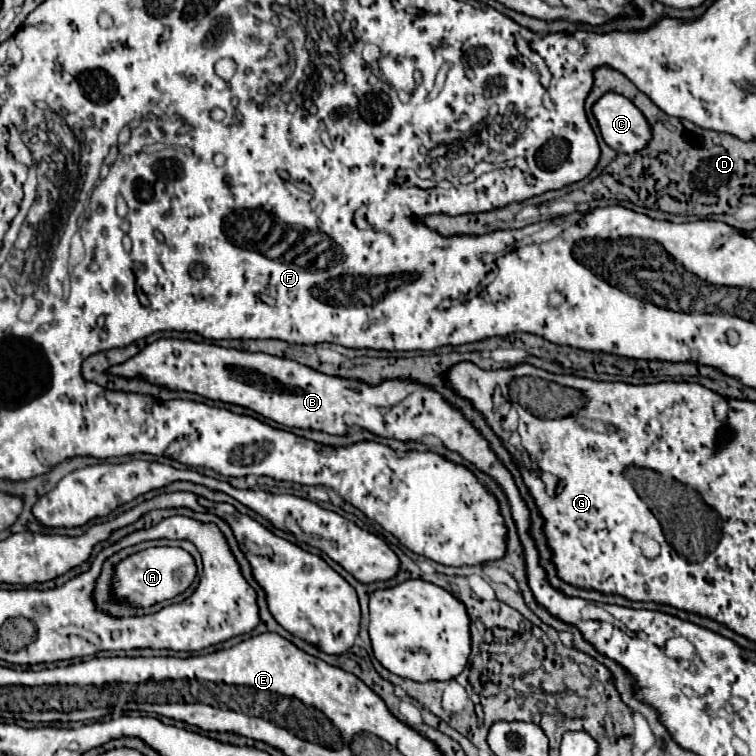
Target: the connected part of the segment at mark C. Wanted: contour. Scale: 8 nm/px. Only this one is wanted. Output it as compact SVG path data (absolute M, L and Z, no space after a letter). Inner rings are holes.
M617 92L603 94L593 104L593 116L603 140L617 152L633 154L647 146L651 134L641 110Z

